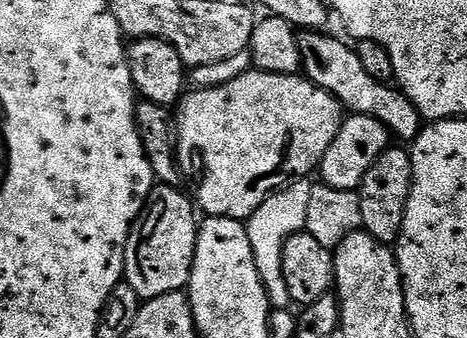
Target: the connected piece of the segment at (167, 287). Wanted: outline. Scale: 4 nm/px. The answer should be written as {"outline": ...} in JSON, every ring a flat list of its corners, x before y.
{"outline":[[152,185,151,194,131,227,123,256,123,271,125,284,133,287,140,299,178,293,191,284,199,221,192,198,188,194,186,197,181,190,174,185]]}

